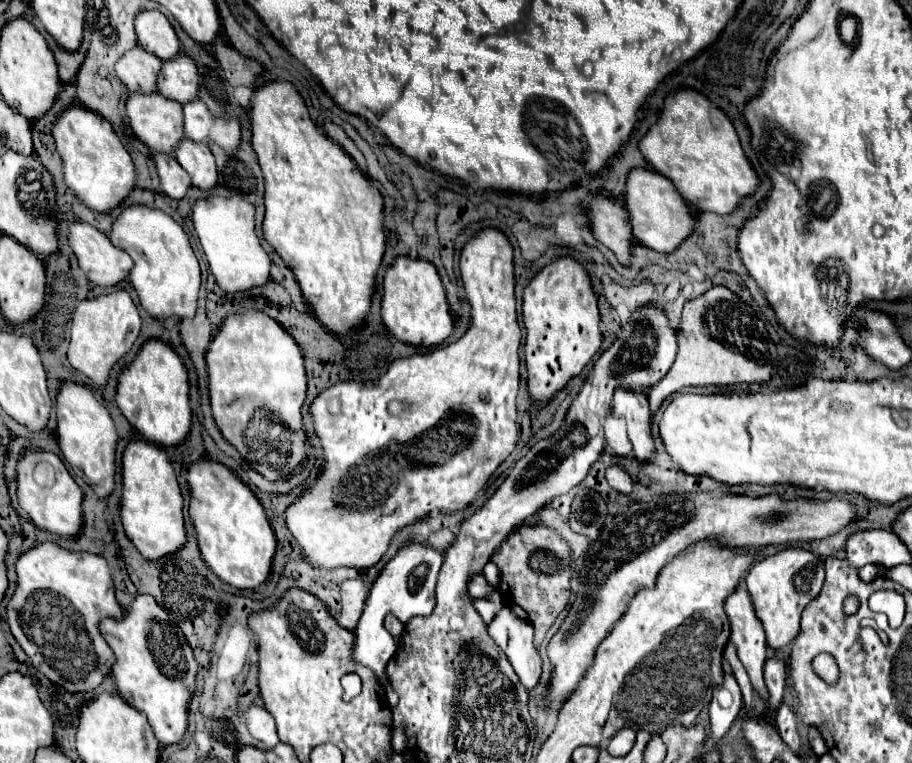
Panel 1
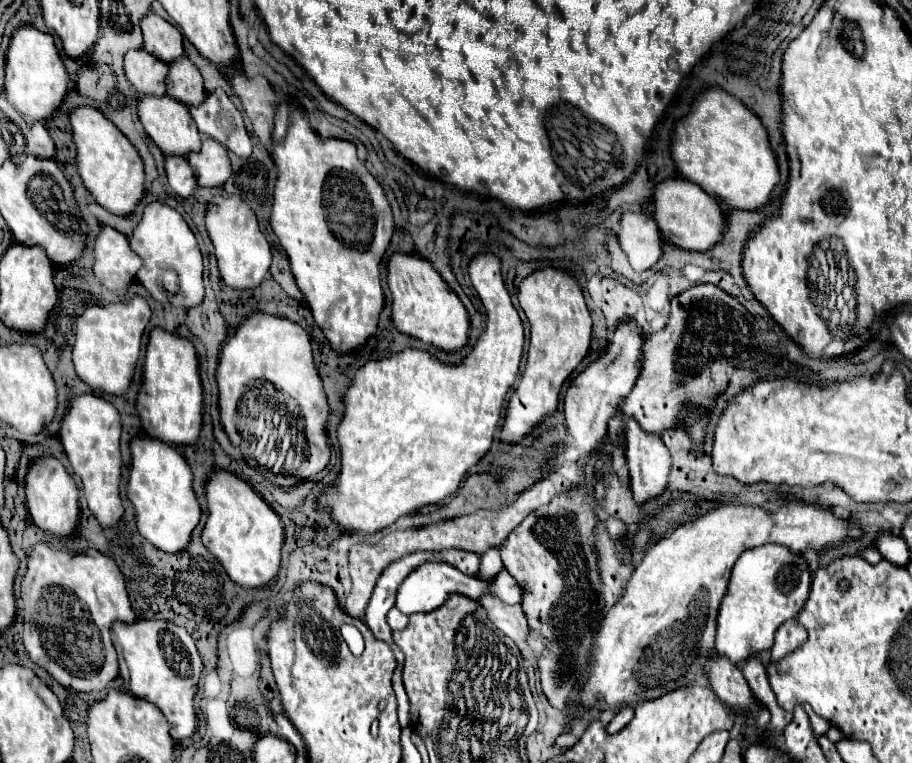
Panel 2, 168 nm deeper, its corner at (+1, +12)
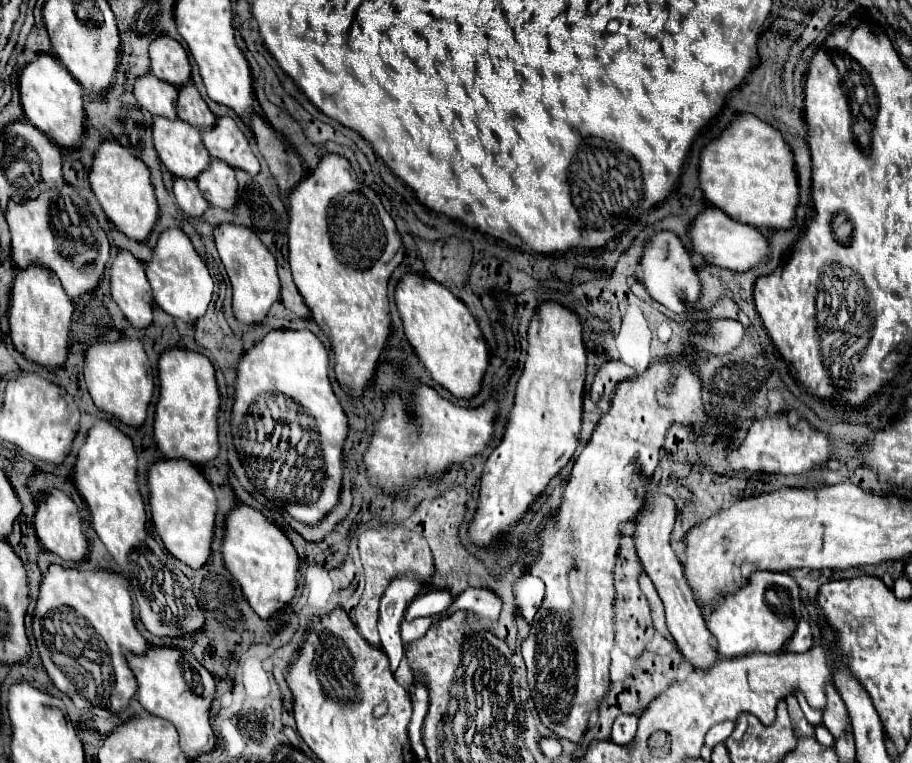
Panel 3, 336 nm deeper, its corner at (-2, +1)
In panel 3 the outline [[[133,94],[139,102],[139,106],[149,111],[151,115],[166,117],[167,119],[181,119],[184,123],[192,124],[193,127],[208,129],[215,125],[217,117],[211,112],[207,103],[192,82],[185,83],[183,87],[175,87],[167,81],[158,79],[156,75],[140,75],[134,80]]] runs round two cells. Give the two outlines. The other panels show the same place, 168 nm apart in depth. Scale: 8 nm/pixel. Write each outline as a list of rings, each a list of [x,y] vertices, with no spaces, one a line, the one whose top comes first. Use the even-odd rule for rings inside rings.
[[[140,75],[134,80],[133,94],[139,106],[149,111],[151,115],[178,118],[176,103],[178,103],[178,87],[158,79],[156,75]]]
[[[192,82],[178,87],[176,103],[178,119],[193,127],[208,129],[215,125],[217,117],[211,112],[207,103]]]

